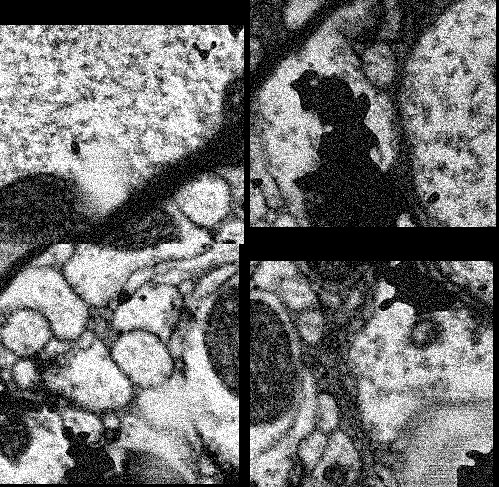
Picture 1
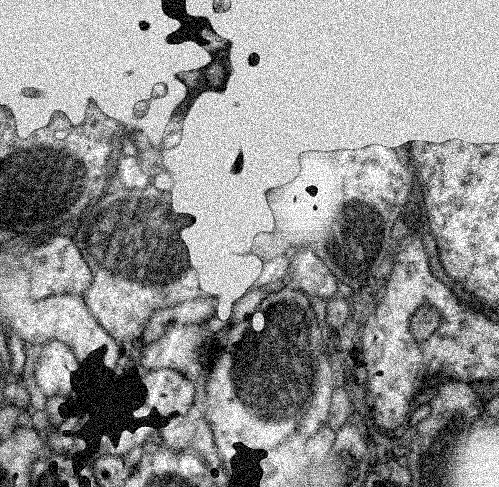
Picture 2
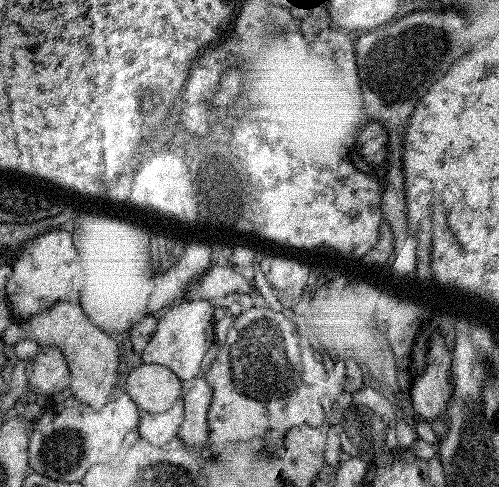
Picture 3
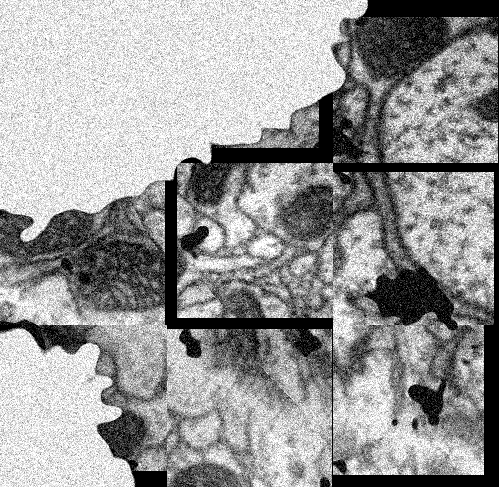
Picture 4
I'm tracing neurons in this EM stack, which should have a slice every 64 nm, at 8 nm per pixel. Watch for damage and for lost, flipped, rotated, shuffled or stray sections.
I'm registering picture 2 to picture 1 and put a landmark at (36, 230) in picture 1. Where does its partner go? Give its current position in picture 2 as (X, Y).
(28, 206)

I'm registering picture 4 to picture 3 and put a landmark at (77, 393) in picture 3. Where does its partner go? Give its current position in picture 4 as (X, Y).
(124, 385)

